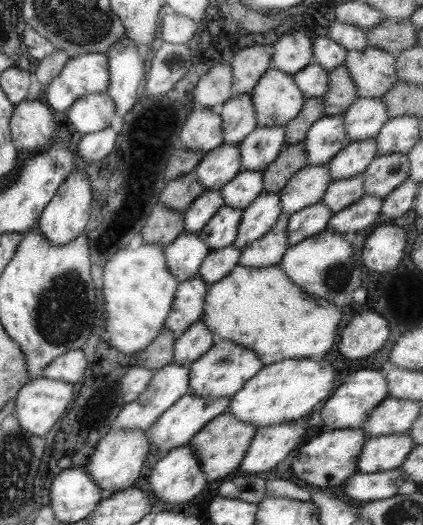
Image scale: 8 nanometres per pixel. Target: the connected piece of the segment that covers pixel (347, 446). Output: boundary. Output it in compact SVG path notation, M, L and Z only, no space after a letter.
M334 429L328 433L320 433L298 449L298 455L292 461L290 469L294 477L300 479L302 485L306 483L311 490L340 485L356 473L356 462L366 440L361 429Z

